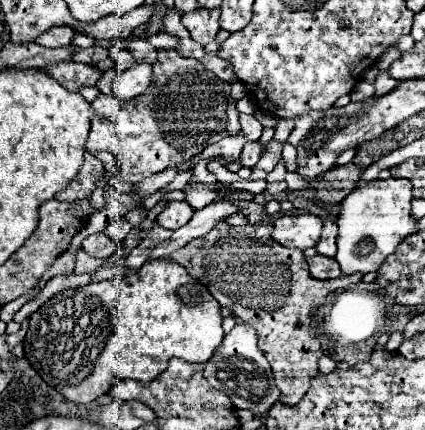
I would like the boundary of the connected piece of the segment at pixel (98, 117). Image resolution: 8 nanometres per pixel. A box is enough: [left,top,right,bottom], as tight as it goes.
[85,49,239,183]

